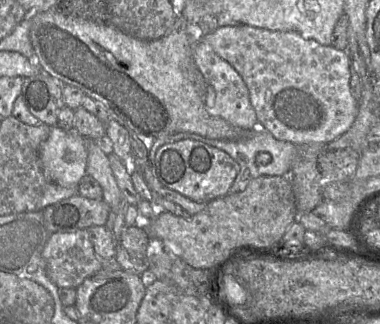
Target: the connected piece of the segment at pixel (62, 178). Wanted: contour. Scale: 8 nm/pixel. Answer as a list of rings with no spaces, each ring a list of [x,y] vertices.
[[[52,126],[48,138],[40,145],[39,158],[45,177],[62,187],[77,187],[86,174],[87,167],[86,138],[75,131],[64,131]]]

